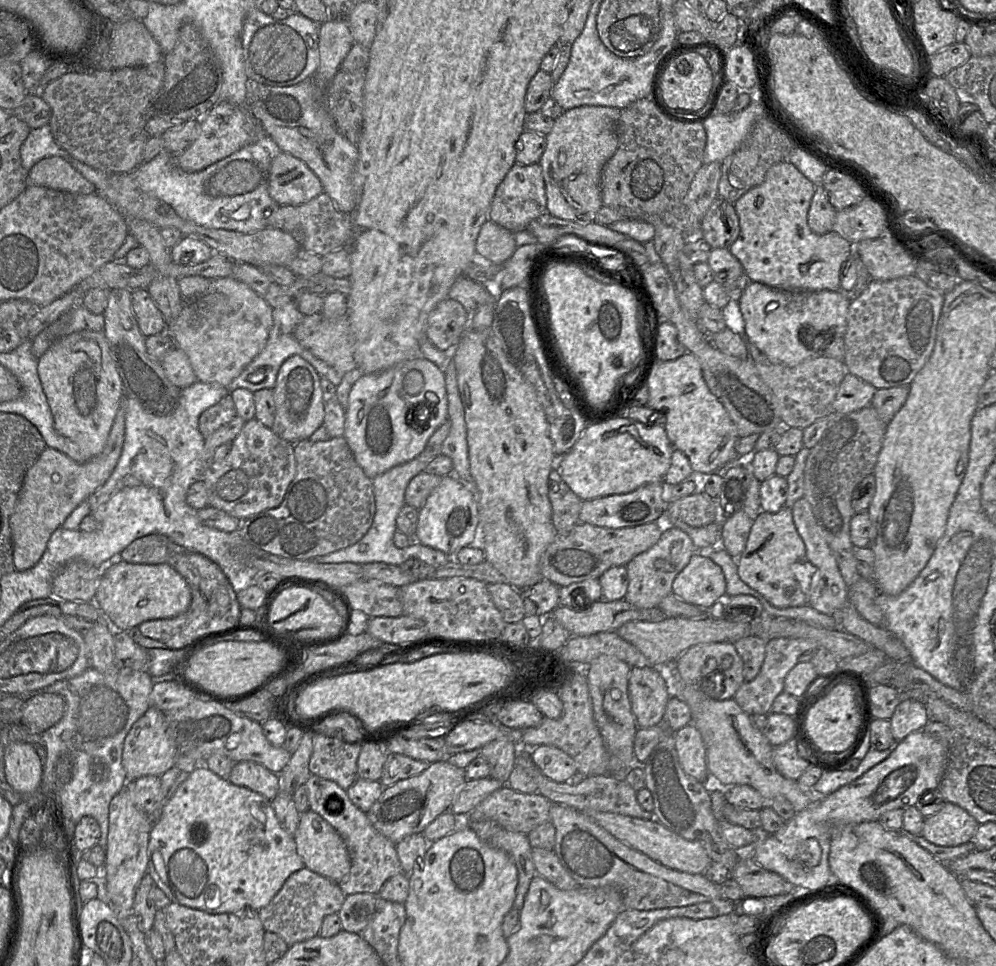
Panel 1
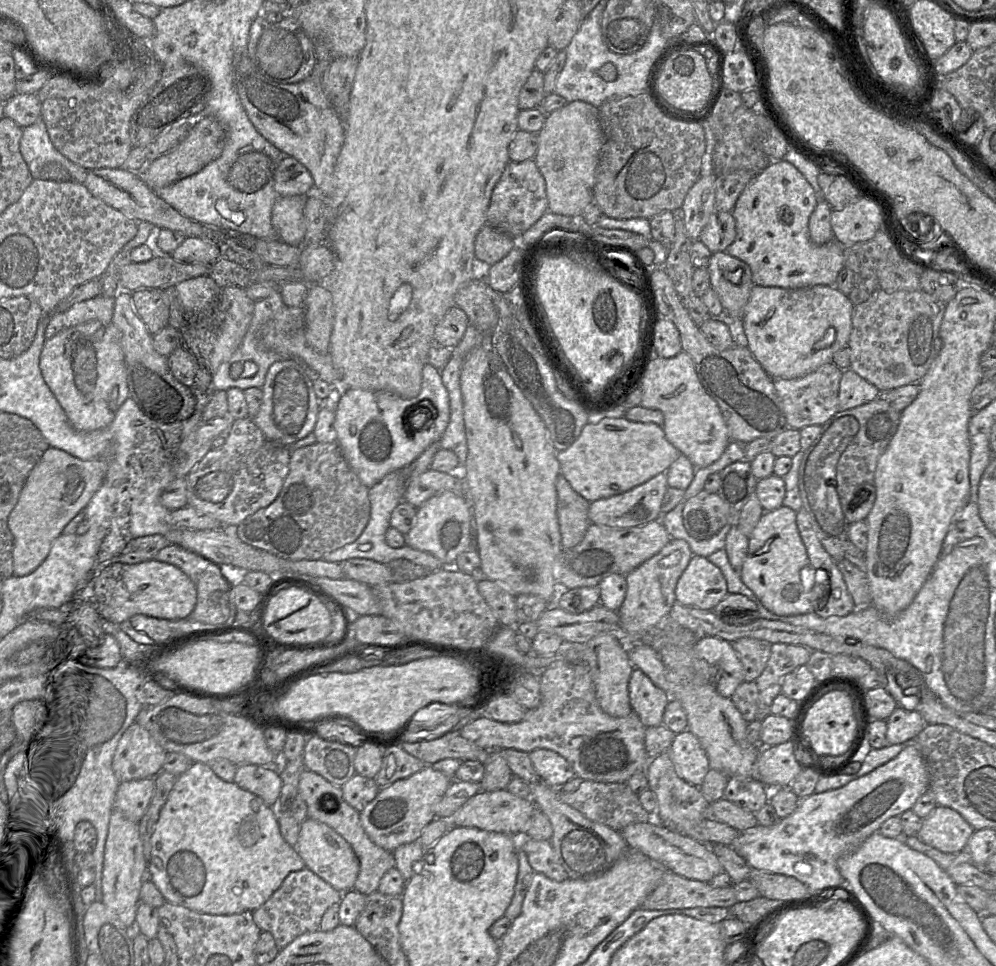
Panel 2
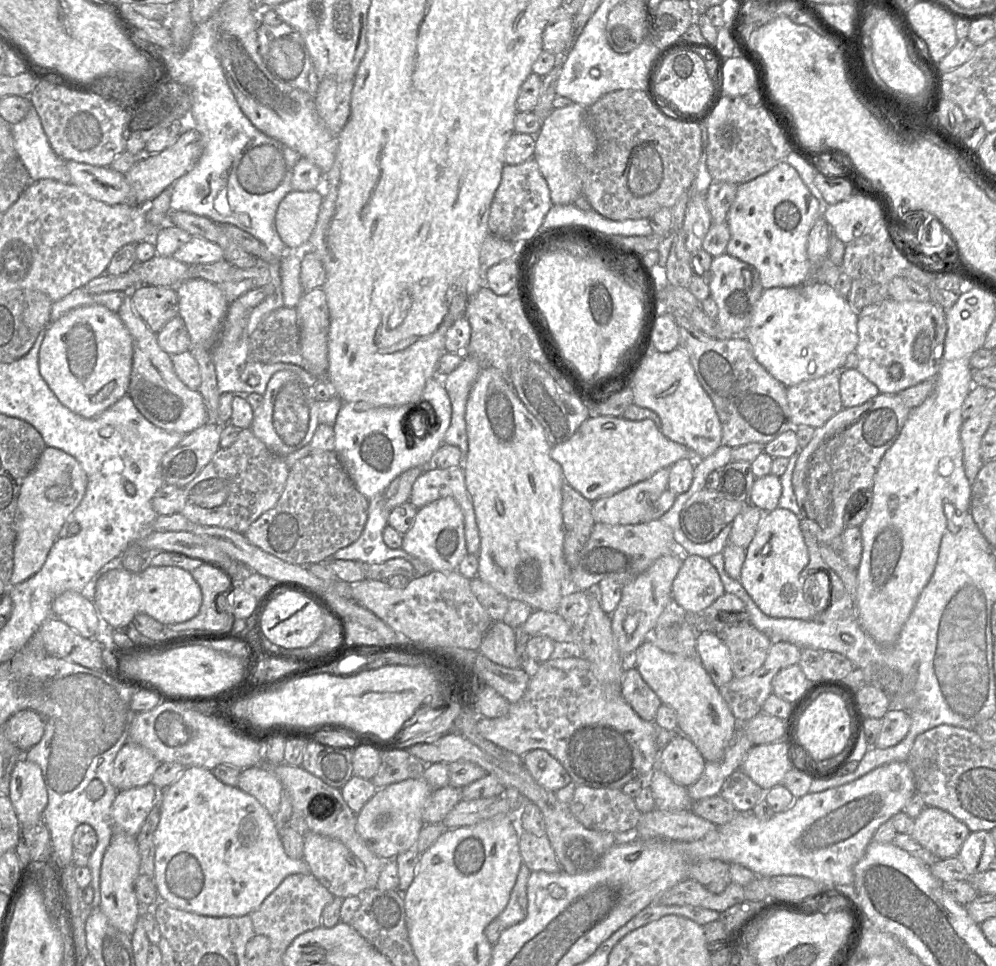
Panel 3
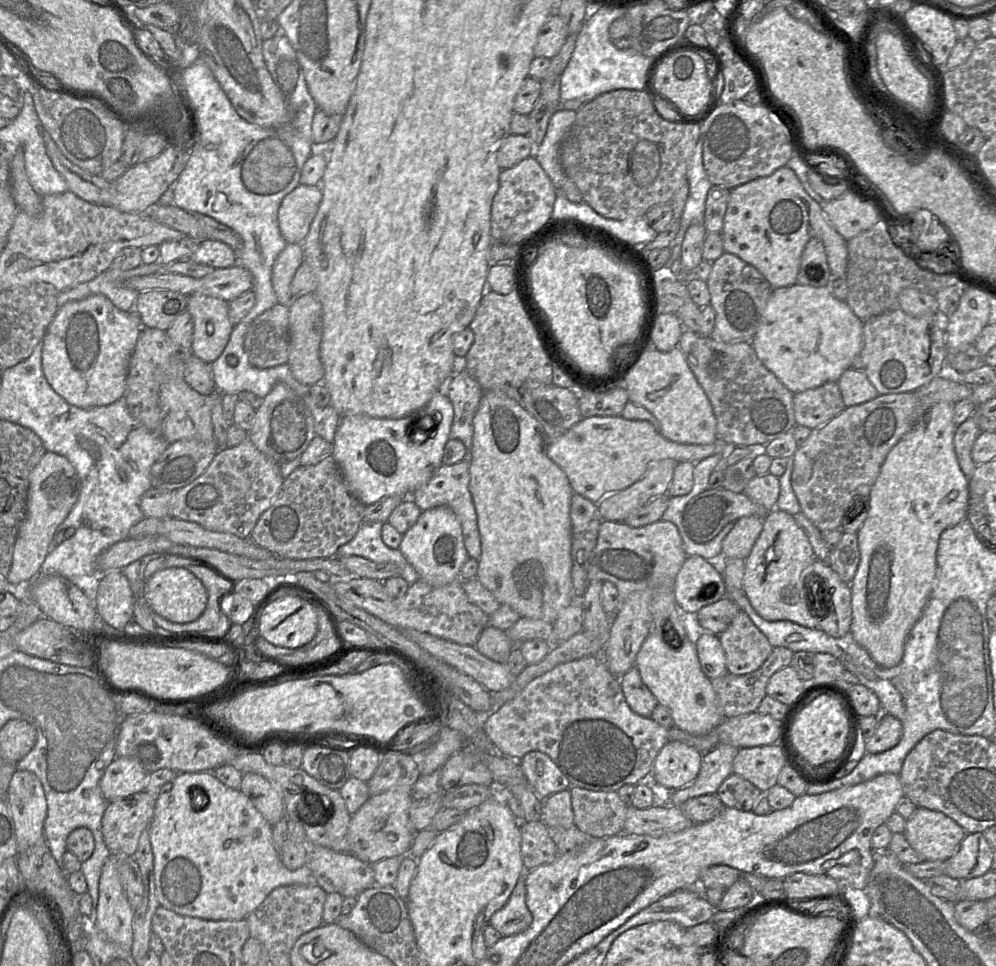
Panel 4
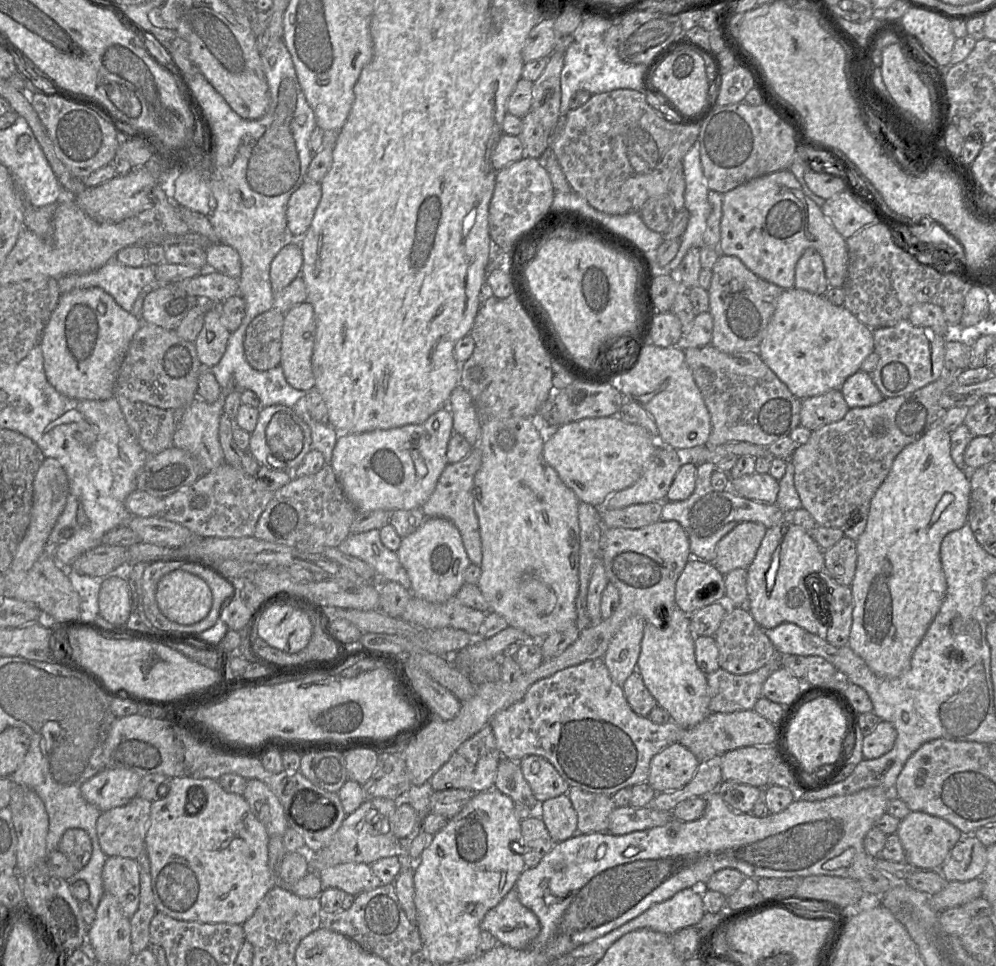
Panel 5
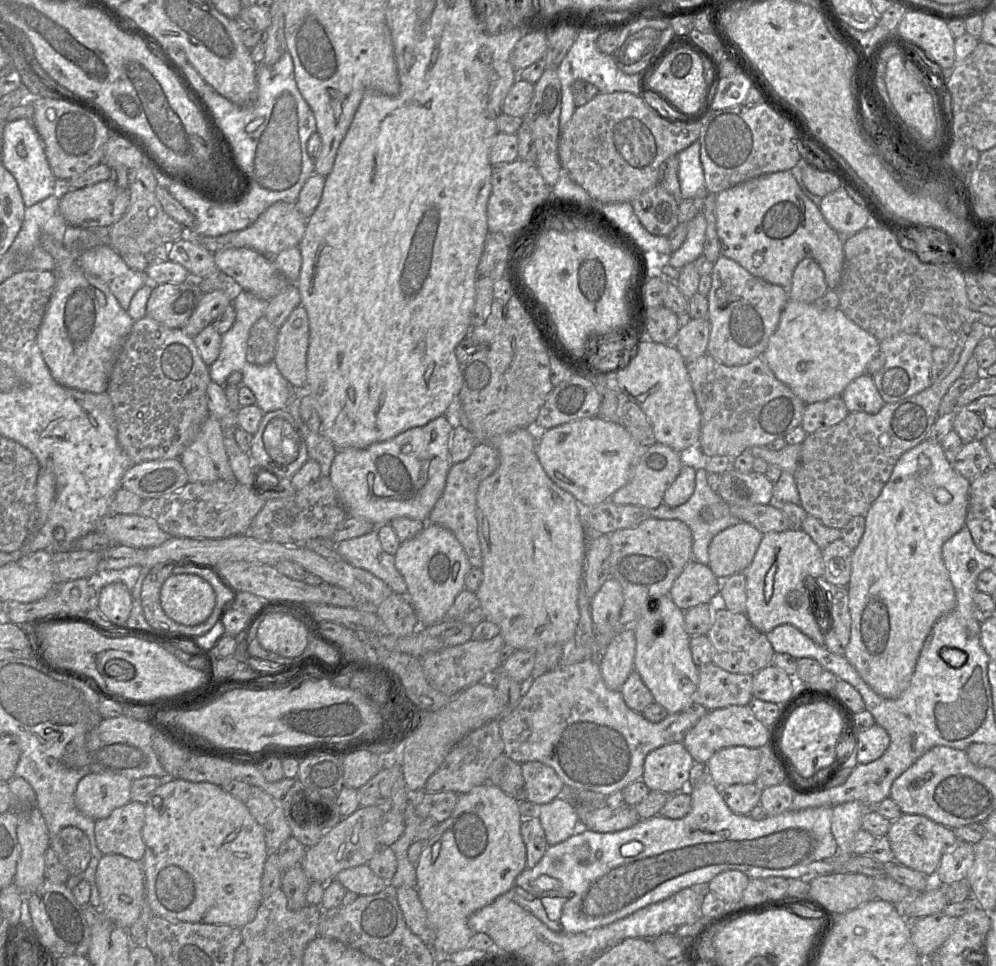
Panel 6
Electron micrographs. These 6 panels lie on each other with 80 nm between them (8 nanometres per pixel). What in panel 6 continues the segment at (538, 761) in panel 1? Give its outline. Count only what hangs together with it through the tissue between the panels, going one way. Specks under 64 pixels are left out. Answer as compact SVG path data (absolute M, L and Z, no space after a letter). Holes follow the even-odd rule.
M533 761L521 764L526 801L537 806L552 802L565 793L566 787L549 766Z

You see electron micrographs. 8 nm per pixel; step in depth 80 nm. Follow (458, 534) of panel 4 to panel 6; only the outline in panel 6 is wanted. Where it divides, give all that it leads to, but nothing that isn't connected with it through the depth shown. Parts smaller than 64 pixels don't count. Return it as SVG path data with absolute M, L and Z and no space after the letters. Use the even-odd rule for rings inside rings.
M434 523L413 538L400 543L394 555L395 567L402 575L419 626L428 627L447 617L456 596L465 589L465 578L472 568L467 555L448 529Z

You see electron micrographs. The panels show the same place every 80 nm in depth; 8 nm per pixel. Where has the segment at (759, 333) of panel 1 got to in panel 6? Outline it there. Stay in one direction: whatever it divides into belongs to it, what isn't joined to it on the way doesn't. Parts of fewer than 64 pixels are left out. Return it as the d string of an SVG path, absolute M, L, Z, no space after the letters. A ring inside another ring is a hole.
M789 299L762 356L775 377L808 405L841 396L851 381L867 372L869 363L880 353L880 341L850 320L839 308L824 310L814 303Z

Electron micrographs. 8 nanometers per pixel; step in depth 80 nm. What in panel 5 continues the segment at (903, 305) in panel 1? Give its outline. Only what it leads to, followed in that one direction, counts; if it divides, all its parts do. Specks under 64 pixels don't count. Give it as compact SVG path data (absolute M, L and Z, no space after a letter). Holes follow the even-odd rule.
M902 320L893 327L873 330L874 352L879 355L872 380L884 398L910 394L938 380L944 373L945 337Z

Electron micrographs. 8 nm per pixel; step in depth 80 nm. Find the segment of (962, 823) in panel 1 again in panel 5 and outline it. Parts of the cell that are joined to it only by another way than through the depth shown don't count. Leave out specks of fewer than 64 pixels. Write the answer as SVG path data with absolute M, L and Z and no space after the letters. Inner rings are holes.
M911 811L902 819L896 834L904 848L906 861L925 871L939 870L954 846L964 837L948 821L920 811Z

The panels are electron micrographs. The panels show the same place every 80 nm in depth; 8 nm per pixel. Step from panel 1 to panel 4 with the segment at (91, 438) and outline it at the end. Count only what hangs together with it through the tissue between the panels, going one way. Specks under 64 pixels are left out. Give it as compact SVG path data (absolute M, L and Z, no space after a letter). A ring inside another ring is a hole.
M102 294L67 302L58 308L42 339L42 370L47 382L67 403L82 409L114 403L124 395L130 360L142 328L138 316L119 310Z

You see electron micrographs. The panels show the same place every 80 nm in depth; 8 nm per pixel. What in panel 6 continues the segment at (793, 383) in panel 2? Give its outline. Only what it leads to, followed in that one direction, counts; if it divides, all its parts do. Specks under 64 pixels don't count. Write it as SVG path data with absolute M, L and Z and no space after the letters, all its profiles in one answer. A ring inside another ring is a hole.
M835 396L825 401L806 405L801 426L809 435L840 423L849 413L842 397Z

